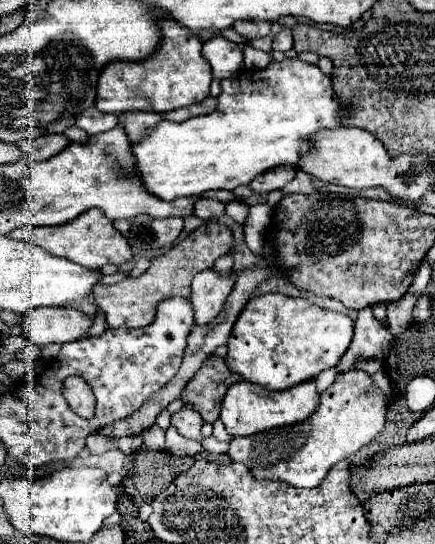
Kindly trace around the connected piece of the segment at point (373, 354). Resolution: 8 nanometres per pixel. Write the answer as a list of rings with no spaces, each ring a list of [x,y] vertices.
[[[364,307],[362,311],[358,311],[354,339],[336,367],[338,373],[352,371],[356,361],[384,359],[390,353],[392,341],[394,337],[386,329],[386,325],[372,315],[370,307]]]

